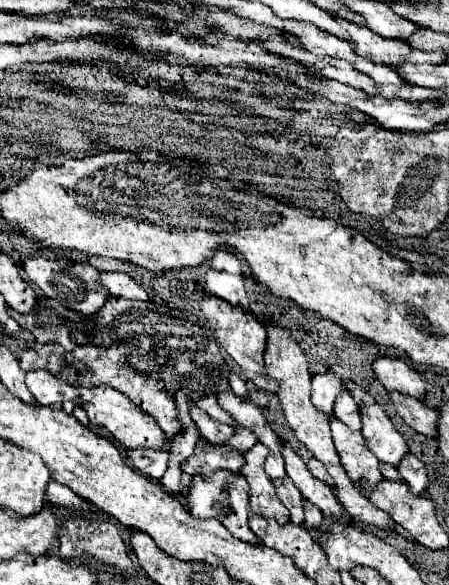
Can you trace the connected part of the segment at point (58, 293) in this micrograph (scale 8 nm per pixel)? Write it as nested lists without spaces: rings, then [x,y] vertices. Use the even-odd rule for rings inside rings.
[[[25,258],[21,262],[21,268],[25,270],[25,274],[29,276],[29,280],[33,284],[37,284],[37,288],[47,296],[47,298],[53,298],[57,302],[61,302],[63,306],[67,306],[69,310],[77,310],[81,314],[95,314],[103,308],[103,304],[107,302],[109,294],[107,290],[99,284],[99,272],[87,264],[87,262],[81,262],[79,264],[81,268],[67,268],[65,272],[61,272],[61,268],[55,266],[53,260],[45,260],[45,258]]]

